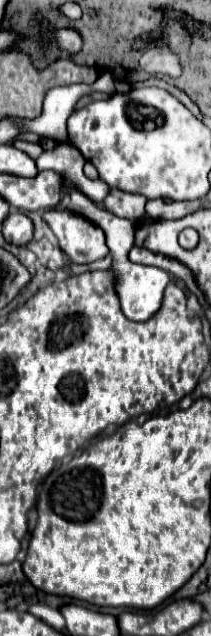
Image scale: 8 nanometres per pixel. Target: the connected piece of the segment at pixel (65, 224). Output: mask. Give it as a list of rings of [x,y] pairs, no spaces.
[[[48,210],[44,220],[74,264],[90,264],[108,254],[104,230],[70,210]]]

